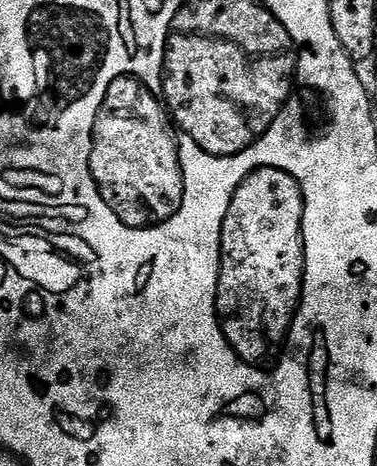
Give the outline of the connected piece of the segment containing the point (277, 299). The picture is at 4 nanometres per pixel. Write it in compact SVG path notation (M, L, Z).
M252 165L251 175L240 184L238 191L228 193L228 205L224 205L224 217L220 217L220 237L216 237L216 285L212 285L212 321L216 321L216 333L228 345L228 353L236 357L236 365L244 365L244 369L252 369L260 377L276 377L284 369L288 349L292 349L296 321L304 313L304 293L308 293L308 189L304 189L304 181L288 165Z

